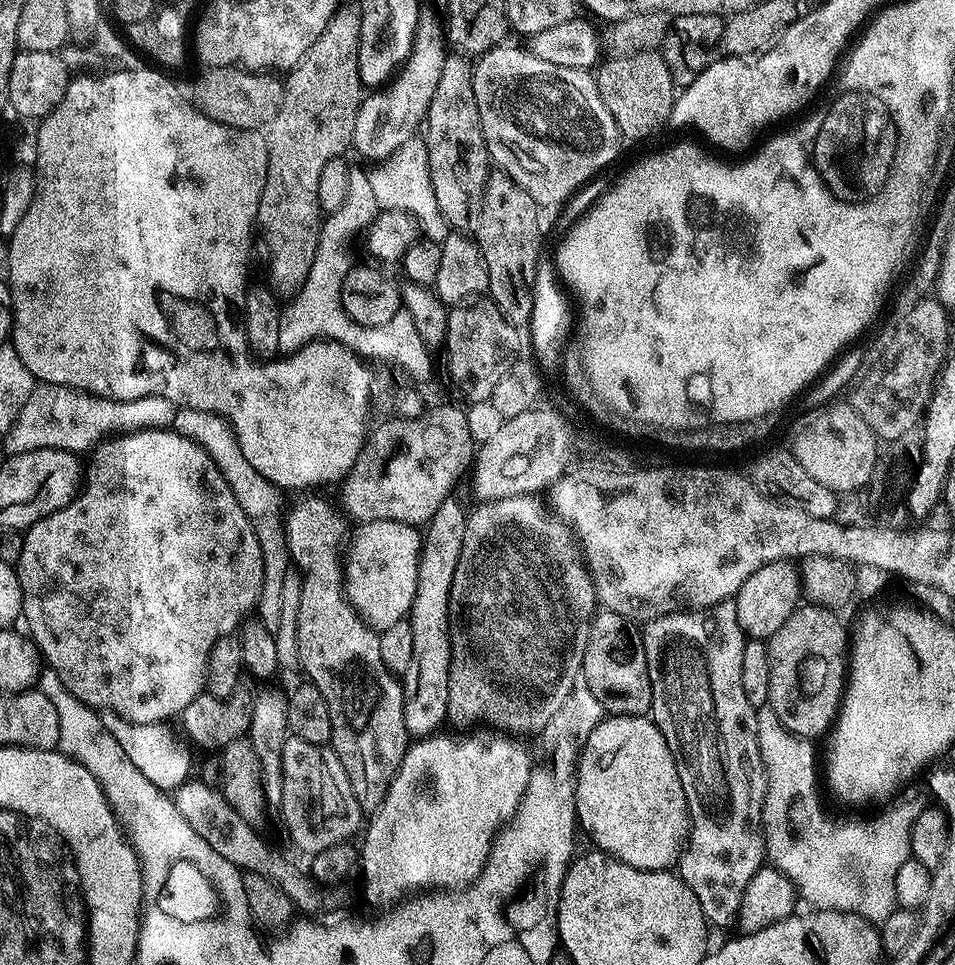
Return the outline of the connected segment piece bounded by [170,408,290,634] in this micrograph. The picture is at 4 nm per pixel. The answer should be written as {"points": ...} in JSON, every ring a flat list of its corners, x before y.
{"points":[[177,408,170,425,171,431,190,438,218,465,220,472,226,478,228,485,234,490,234,498,238,498,238,506,242,506,242,514,250,518,250,526,254,526,254,534,258,538,258,546,262,550,262,590,260,600,256,603,254,612,259,624,268,632,276,634,281,625,281,593,282,586,290,571,290,557,288,543,284,537,284,518,286,503,282,497,282,490,271,484,250,462,246,462,246,454,242,454,242,446,238,446,238,438,227,420,218,414,206,410,193,408]]}

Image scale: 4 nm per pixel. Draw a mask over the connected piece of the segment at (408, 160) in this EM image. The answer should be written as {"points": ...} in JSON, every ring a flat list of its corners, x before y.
{"points":[[414,135,393,156,383,161,378,172,371,173,374,196,383,211,398,210,405,212,416,222,419,235,425,240,433,240,443,244,450,234,446,218,442,218,442,210,438,210,438,198,434,198,434,186,430,182,430,158,428,145,419,135]]}

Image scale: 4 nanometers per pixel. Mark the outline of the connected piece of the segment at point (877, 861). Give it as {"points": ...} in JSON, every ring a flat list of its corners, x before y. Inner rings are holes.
{"points":[[767,703,756,709,756,725,758,726,758,750,762,754,762,762,768,770,768,789,762,810,764,823,764,850,766,860,771,867,777,868,790,878,796,888,797,897,804,900,816,910,833,912,859,912,865,920,879,925,898,905,894,894,894,878,898,874,902,862,910,858,912,843,910,834,914,822,918,822,918,814,922,814,926,801,920,796,912,796,908,804,896,804,888,808,880,816,880,821,871,828,868,824,843,824,840,820,828,816,824,809,824,800,820,797,822,776,816,773,816,748,811,739,796,736,778,719,778,714]]}

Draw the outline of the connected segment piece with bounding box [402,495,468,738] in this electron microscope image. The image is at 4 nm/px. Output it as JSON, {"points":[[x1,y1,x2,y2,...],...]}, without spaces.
{"points":[[455,495,446,498,442,506,428,521,422,532,419,584,414,596,410,623,414,634,414,658,402,674,404,686,404,713,409,737,423,738,433,735,443,720,449,719,450,660,452,646,448,629,450,586,454,582,454,569,458,566,458,554,462,554,462,538,466,534,468,512,456,501]]}

